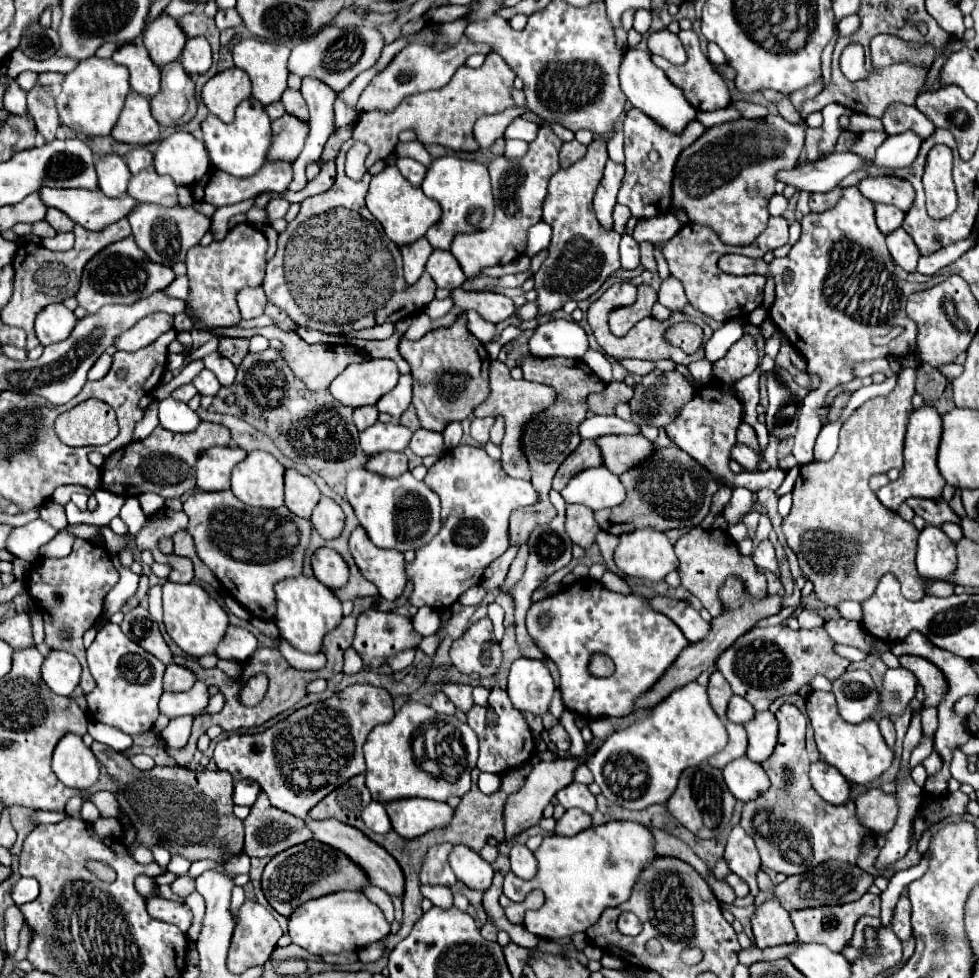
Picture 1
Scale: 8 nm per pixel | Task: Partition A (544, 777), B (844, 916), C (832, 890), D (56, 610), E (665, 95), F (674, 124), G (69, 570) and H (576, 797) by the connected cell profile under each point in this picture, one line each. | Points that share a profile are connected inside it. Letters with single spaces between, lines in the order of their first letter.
A
B
C
D G
E F
H

